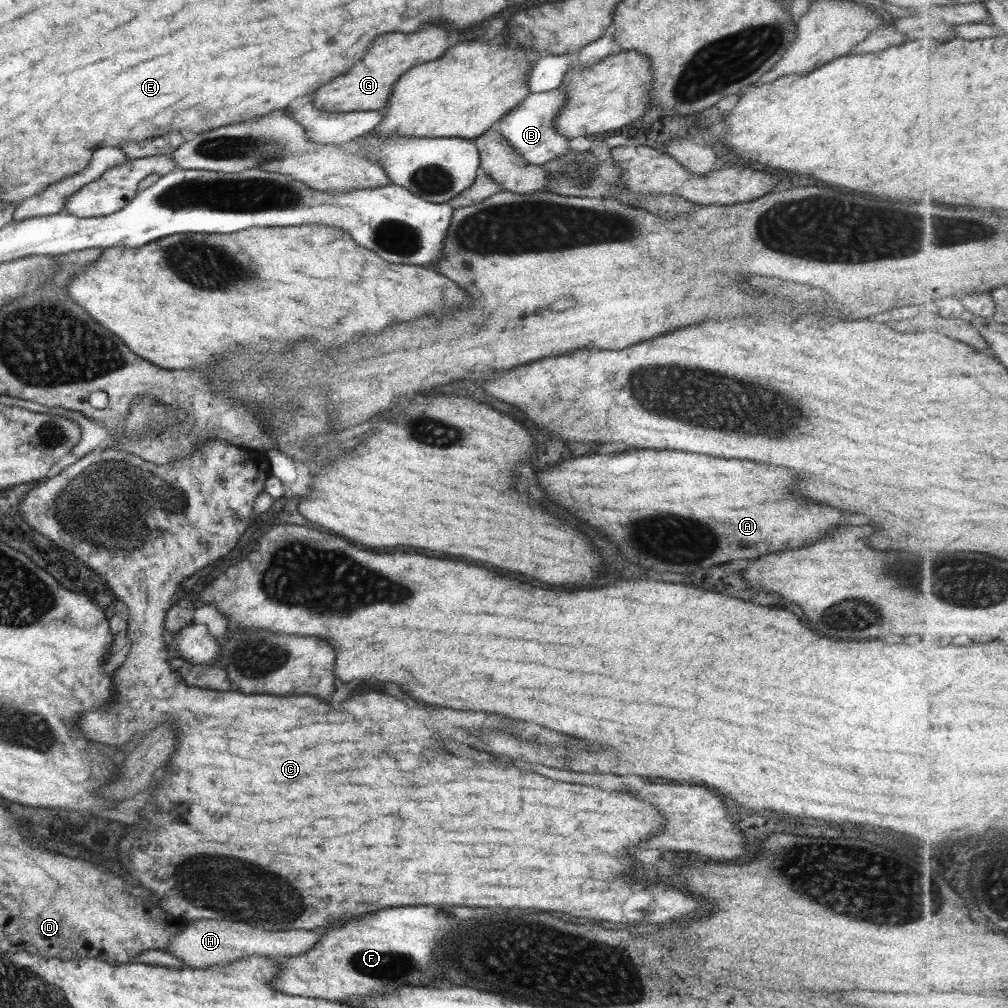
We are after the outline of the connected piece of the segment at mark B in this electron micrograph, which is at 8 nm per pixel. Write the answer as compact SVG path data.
M563 89L538 93L530 92L521 101L521 104L502 116L492 126L492 129L498 132L508 142L509 146L513 147L514 151L517 151L527 164L539 166L550 160L561 158L570 152L570 149L567 144L568 139L554 129L554 120L562 104L565 104L565 97Z

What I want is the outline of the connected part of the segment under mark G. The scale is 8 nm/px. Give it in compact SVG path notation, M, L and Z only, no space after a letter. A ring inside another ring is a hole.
M427 28L425 32L401 34L389 32L379 36L367 50L365 58L357 61L347 72L342 73L327 84L322 84L313 92L311 104L317 110L334 113L384 110L393 85L413 65L426 63L442 56L449 42L441 28ZM411 40L411 42L409 42Z

